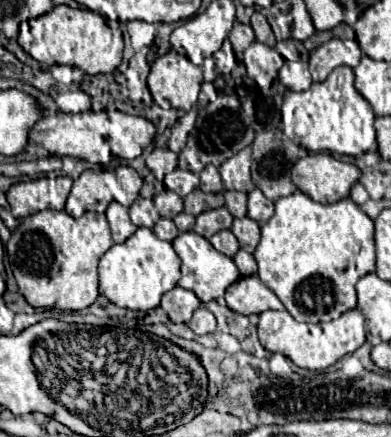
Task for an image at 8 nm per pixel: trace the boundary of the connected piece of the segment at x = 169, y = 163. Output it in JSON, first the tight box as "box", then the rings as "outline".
{"box":[146,147,178,181],"outline":[[[156,147],[156,149],[148,155],[146,165],[148,165],[148,169],[154,173],[154,177],[156,177],[158,181],[162,181],[166,173],[170,173],[172,169],[178,167],[178,155],[172,153],[170,149],[160,149],[160,147]]]}

